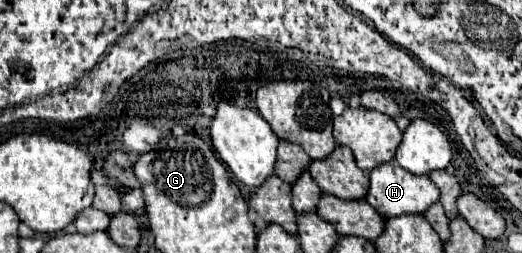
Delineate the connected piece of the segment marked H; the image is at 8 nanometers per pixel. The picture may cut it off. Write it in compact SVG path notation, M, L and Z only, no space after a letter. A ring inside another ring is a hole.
M388 162L378 166L370 172L370 192L366 196L366 202L378 210L384 218L396 218L404 214L424 214L432 204L436 204L440 198L440 190L434 186L434 182L428 176L414 176L408 170L402 170L396 162Z

